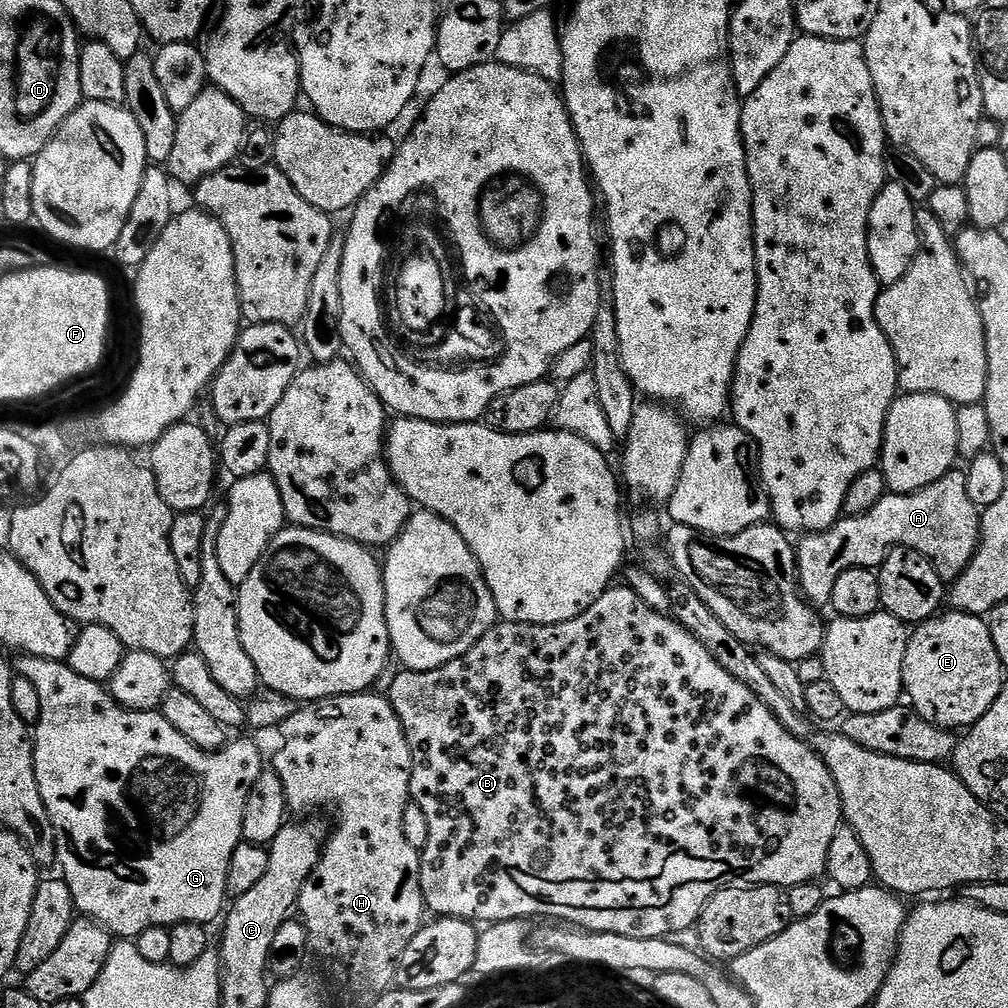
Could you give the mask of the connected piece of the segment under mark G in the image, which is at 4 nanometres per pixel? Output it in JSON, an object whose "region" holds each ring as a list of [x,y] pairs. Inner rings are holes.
{"region":[[[20,654],[15,658],[15,675],[30,678],[30,682],[34,682],[38,689],[38,698],[42,701],[40,721],[34,725],[34,774],[38,778],[42,802],[56,831],[56,864],[64,871],[61,872],[62,879],[70,886],[77,913],[95,921],[116,938],[134,938],[142,934],[142,930],[169,929],[173,924],[208,926],[211,925],[211,920],[219,921],[226,908],[230,858],[244,840],[242,818],[246,810],[246,798],[250,798],[254,782],[258,782],[261,772],[266,768],[266,760],[260,757],[259,746],[252,740],[233,739],[219,752],[203,752],[198,750],[198,746],[194,746],[194,742],[186,742],[186,738],[182,738],[182,734],[178,734],[178,730],[174,730],[174,726],[170,726],[170,722],[166,722],[166,718],[161,716],[159,711],[132,712],[129,708],[123,708],[101,681],[74,674],[67,662],[27,654]]]}

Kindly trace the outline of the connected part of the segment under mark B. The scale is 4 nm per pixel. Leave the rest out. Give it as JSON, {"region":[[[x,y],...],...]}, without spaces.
{"region":[[[613,586],[603,592],[578,618],[570,618],[570,622],[557,624],[510,624],[498,622],[466,654],[454,658],[454,662],[446,662],[446,666],[438,666],[429,672],[397,671],[392,678],[392,684],[386,689],[388,700],[394,706],[394,714],[404,727],[404,733],[412,755],[412,777],[410,778],[410,800],[426,814],[426,822],[430,829],[430,838],[426,838],[426,846],[420,852],[420,885],[424,895],[424,906],[429,913],[440,918],[467,920],[479,922],[487,926],[503,920],[518,920],[533,918],[532,916],[553,916],[553,921],[567,922],[580,930],[589,932],[609,932],[610,934],[626,934],[626,938],[670,938],[675,932],[681,932],[693,927],[699,920],[706,902],[718,890],[733,886],[751,886],[754,884],[775,884],[778,888],[789,890],[798,884],[811,884],[819,881],[825,875],[830,854],[830,842],[834,842],[834,834],[842,827],[842,802],[838,794],[838,786],[834,786],[834,778],[824,765],[824,759],[813,750],[811,743],[805,742],[799,736],[792,736],[774,718],[774,714],[754,694],[754,690],[746,690],[734,674],[726,674],[714,658],[710,658],[710,650],[694,638],[671,615],[656,613],[642,602],[635,590],[627,586]]]}

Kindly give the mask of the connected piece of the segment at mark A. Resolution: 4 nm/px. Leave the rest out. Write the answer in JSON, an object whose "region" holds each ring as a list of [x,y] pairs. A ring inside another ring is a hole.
{"region":[[[953,470],[946,473],[938,482],[910,494],[893,492],[885,494],[882,502],[874,506],[865,516],[844,516],[824,532],[810,532],[799,541],[796,549],[796,571],[798,583],[805,600],[813,606],[827,605],[834,594],[834,582],[851,568],[879,569],[893,548],[913,548],[925,556],[938,570],[945,582],[953,582],[966,570],[974,558],[980,544],[981,509],[968,493],[968,478],[963,471]]]}

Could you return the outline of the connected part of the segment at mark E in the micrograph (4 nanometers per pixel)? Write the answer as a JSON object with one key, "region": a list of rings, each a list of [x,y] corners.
{"region":[[[944,610],[932,616],[929,620],[925,620],[923,624],[915,625],[915,627],[911,629],[908,637],[908,645],[906,646],[906,662],[904,663],[904,692],[906,693],[907,699],[908,696],[912,699],[912,701],[910,701],[911,707],[926,722],[936,724],[939,728],[947,728],[949,730],[971,729],[973,724],[977,724],[981,718],[984,717],[986,710],[990,710],[990,706],[994,706],[994,702],[998,698],[998,694],[1002,690],[1002,686],[1005,682],[1006,670],[998,658],[998,650],[994,650],[994,638],[990,638],[988,622],[983,615],[974,616],[966,612]]]}

